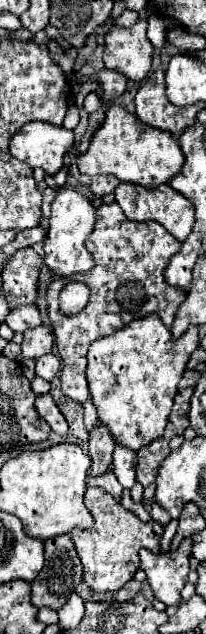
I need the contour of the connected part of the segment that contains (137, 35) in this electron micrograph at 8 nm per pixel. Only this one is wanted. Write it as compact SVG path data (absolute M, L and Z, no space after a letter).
M139 17L139 21L129 29L111 27L111 31L105 35L105 67L125 75L125 79L133 83L143 81L149 75L151 57L153 45L147 39L145 17Z

